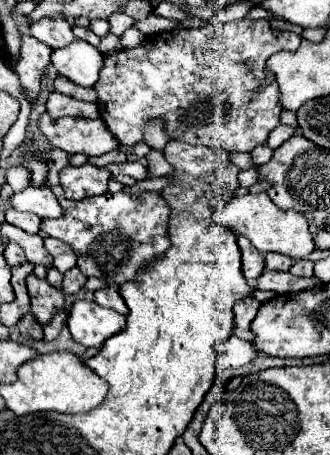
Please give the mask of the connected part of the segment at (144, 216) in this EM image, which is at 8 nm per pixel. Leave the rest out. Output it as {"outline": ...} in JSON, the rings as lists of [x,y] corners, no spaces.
{"outline":[[[104,192],[84,200],[60,200],[66,214],[54,220],[42,220],[40,230],[66,242],[78,256],[78,268],[86,278],[100,278],[108,286],[132,282],[146,264],[170,248],[168,216],[170,206],[160,192]]]}

